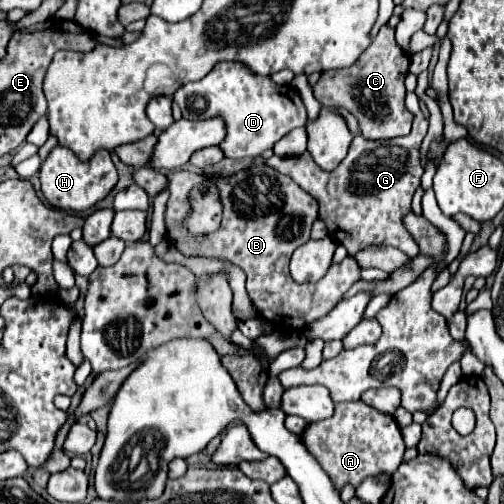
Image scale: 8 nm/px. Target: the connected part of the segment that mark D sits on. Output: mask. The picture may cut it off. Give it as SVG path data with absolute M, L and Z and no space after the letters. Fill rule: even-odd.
M222 61L204 79L186 83L174 93L174 101L180 105L184 119L224 119L226 137L220 149L230 159L258 157L292 129L304 127L308 121L306 107L290 85L276 85L270 77L258 75L236 61Z

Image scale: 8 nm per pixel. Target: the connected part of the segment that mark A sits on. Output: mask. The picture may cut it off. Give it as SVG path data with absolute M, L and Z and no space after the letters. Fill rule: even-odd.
M362 401L336 403L334 417L310 423L302 435L302 441L330 475L336 489L342 489L346 483L358 487L366 477L376 473L394 473L402 465L406 451L394 417L384 415Z

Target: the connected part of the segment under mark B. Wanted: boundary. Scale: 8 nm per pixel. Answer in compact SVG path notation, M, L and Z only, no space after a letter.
M254 163L248 169L238 171L232 177L216 177L216 181L210 181L220 195L220 203L222 203L222 225L218 231L208 233L208 235L188 235L190 231L184 225L186 215L192 213L192 205L190 205L190 191L198 185L202 185L202 175L196 173L188 173L188 171L178 171L176 175L170 175L170 199L166 205L166 229L168 229L168 241L186 257L212 257L212 259L224 259L230 261L234 265L238 265L244 273L246 273L246 291L248 297L252 301L252 305L256 307L256 311L268 321L272 323L272 327L276 329L286 329L286 331L302 331L308 325L312 325L314 321L322 319L324 315L328 315L336 303L342 301L344 293L360 281L360 265L358 261L354 261L351 256L346 257L342 263L332 264L324 277L318 283L296 283L290 277L288 271L288 261L290 255L294 253L296 247L300 247L302 243L306 243L310 239L310 229L312 223L318 219L318 201L314 197L310 197L306 191L302 191L290 177L274 171L272 167L264 165L264 163Z

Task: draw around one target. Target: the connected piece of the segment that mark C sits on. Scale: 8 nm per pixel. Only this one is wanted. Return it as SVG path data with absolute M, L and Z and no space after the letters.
M382 25L378 35L372 41L372 45L350 67L332 69L332 71L322 73L320 81L314 85L314 97L326 107L336 105L336 107L342 107L342 109L350 111L358 121L362 137L366 137L366 139L402 137L402 135L410 133L410 127L412 127L412 121L414 121L414 113L410 113L404 105L404 97L406 97L404 77L408 75L408 67L410 67L410 55L406 55L406 51L402 51L402 47L398 47L398 43L394 39L394 29L390 25Z

